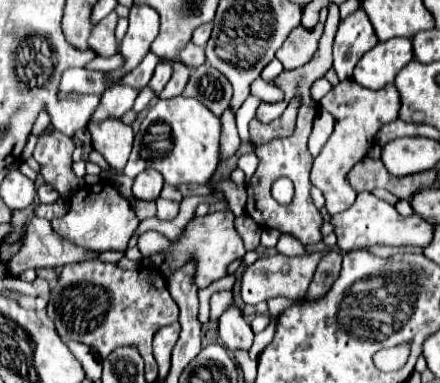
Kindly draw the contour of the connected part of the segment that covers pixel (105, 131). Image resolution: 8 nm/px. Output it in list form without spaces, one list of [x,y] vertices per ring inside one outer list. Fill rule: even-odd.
[[[120,120],[88,122],[86,126],[92,136],[92,148],[100,152],[114,170],[122,170],[128,162],[134,132]]]

